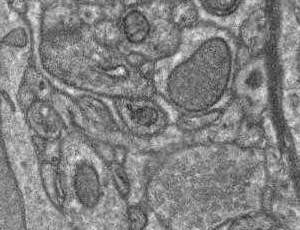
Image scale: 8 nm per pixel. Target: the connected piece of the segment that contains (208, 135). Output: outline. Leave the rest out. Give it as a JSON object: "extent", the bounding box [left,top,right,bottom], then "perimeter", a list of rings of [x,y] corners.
{"extent":[187,98,244,144],"perimeter":[[[233,98],[215,122],[193,132],[187,132],[187,141],[191,144],[235,142],[244,117],[240,100]]]}

